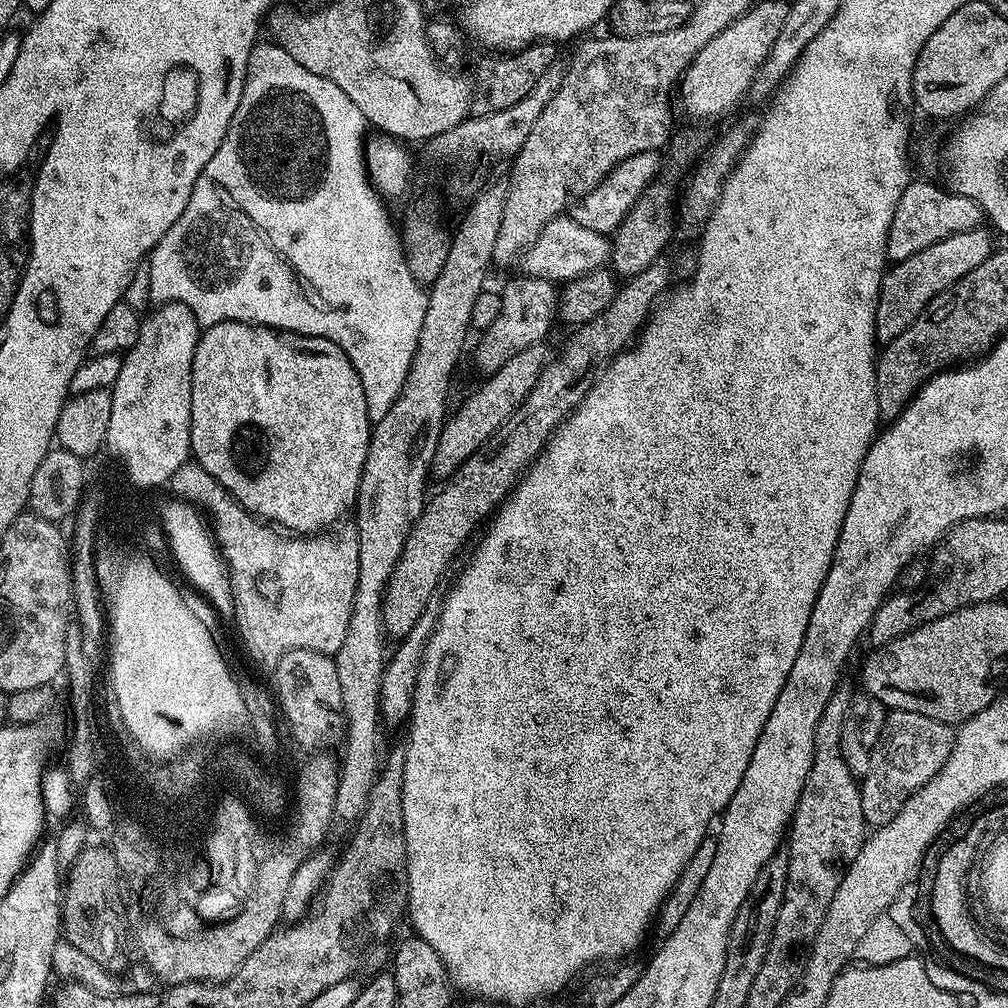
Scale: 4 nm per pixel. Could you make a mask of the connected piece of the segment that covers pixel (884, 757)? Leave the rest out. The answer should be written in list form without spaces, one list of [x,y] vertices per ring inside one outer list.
[[[892,710],[885,715],[882,734],[860,784],[862,814],[869,829],[886,826],[912,794],[936,777],[938,770],[946,766],[946,758],[950,758],[953,739],[953,725],[926,718],[926,714]]]

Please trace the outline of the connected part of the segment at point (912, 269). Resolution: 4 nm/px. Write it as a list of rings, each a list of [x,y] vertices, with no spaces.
[[[987,227],[971,228],[962,234],[954,234],[950,238],[942,238],[942,242],[934,242],[926,246],[918,254],[905,260],[897,260],[885,271],[880,283],[880,293],[876,303],[876,338],[881,345],[891,342],[926,310],[926,306],[938,294],[942,294],[954,282],[958,282],[974,266],[986,262],[994,251],[993,233]]]

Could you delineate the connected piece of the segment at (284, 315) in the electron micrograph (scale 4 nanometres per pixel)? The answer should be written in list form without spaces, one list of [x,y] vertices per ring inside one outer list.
[[[258,42],[250,50],[246,82],[242,86],[238,110],[234,110],[234,118],[230,118],[230,126],[222,138],[222,146],[218,146],[214,158],[206,162],[206,170],[198,174],[198,182],[194,182],[190,202],[186,202],[182,218],[178,218],[178,222],[174,222],[174,226],[166,230],[166,234],[152,247],[147,257],[148,296],[156,306],[185,304],[194,314],[201,329],[223,320],[233,320],[333,340],[346,354],[346,358],[350,358],[354,370],[358,370],[368,403],[368,418],[375,422],[386,418],[386,410],[390,410],[390,406],[394,406],[394,402],[400,397],[410,364],[414,362],[414,354],[418,350],[418,334],[422,334],[422,318],[426,318],[428,293],[425,285],[417,281],[408,269],[405,249],[399,242],[397,230],[395,232],[392,229],[392,220],[384,209],[385,201],[373,188],[372,181],[368,178],[368,169],[364,167],[366,121],[362,110],[358,110],[358,106],[346,96],[345,91],[334,86],[330,78],[310,74],[310,70],[306,70],[302,62],[294,62],[294,58],[290,58],[290,54],[286,54],[286,50],[279,44],[267,43]]]

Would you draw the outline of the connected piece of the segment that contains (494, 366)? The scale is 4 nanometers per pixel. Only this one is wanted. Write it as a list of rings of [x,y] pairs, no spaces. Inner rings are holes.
[[[519,274],[513,280],[508,280],[504,288],[499,289],[502,310],[498,318],[494,318],[487,330],[479,333],[480,341],[476,344],[476,364],[491,374],[498,370],[498,366],[506,366],[514,354],[522,354],[522,350],[543,345],[548,331],[552,328],[552,319],[558,316],[558,288],[553,281],[537,276]]]

